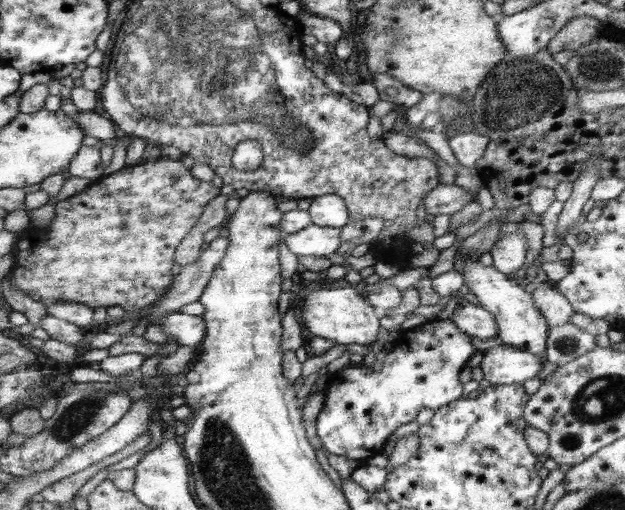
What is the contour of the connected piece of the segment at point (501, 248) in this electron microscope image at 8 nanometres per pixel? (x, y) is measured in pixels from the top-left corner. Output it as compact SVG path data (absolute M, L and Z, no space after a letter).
M518 230L516 233L502 235L490 248L493 266L502 274L509 275L517 272L525 264L527 238Z

